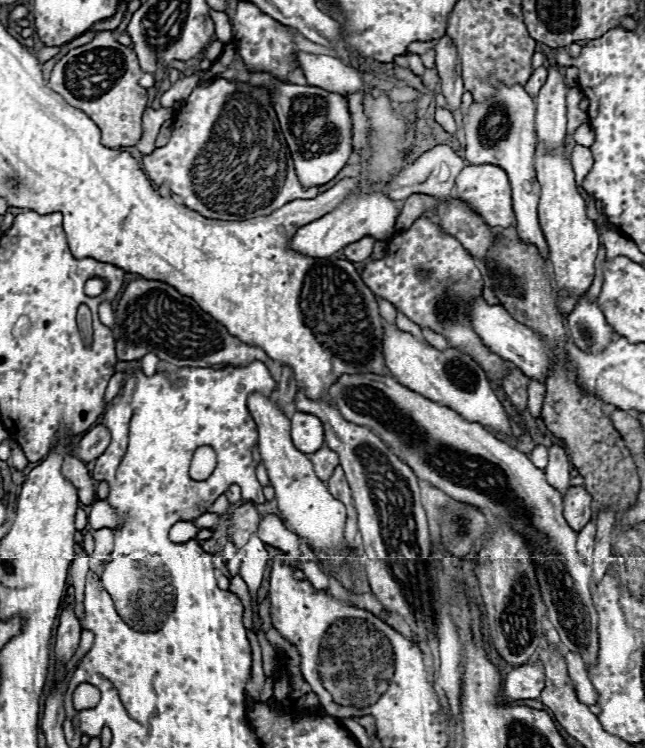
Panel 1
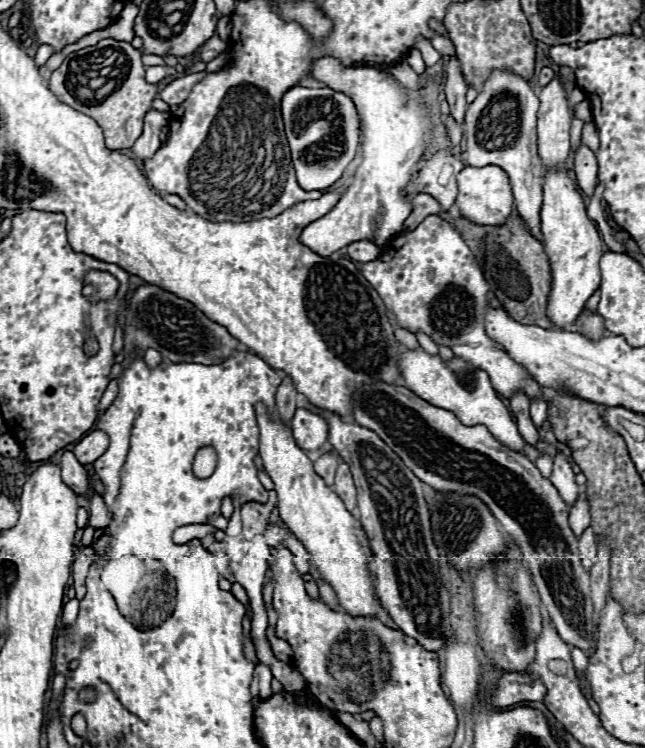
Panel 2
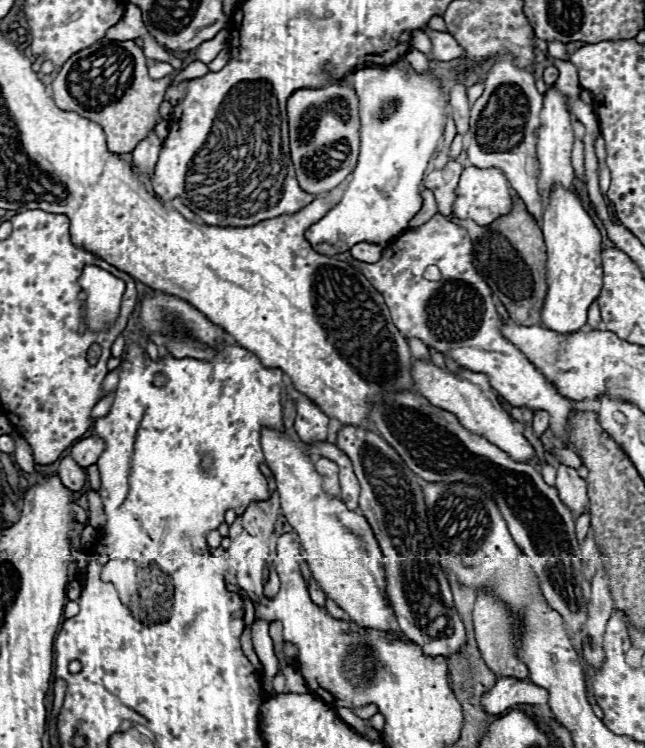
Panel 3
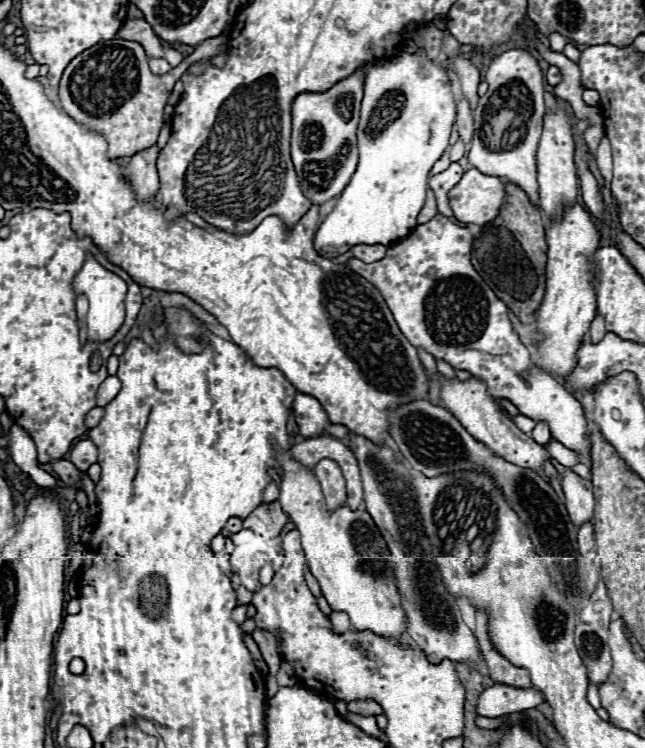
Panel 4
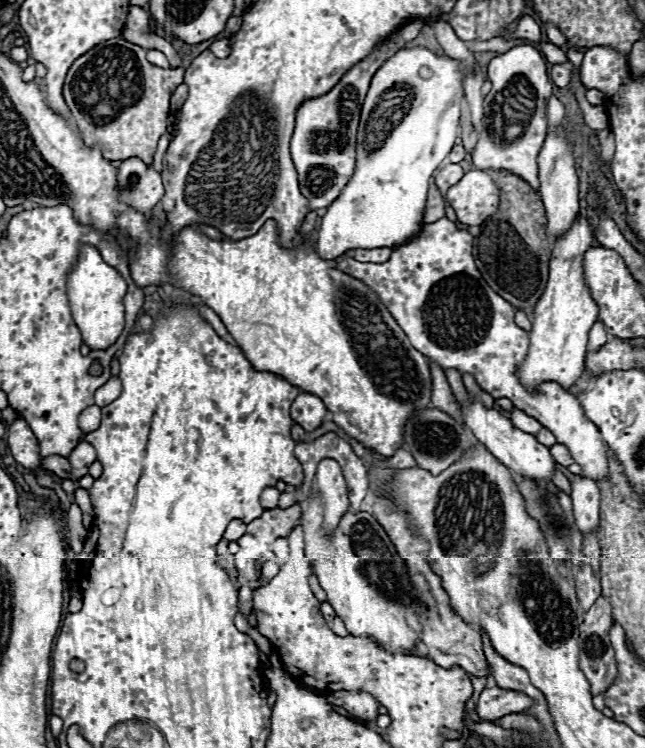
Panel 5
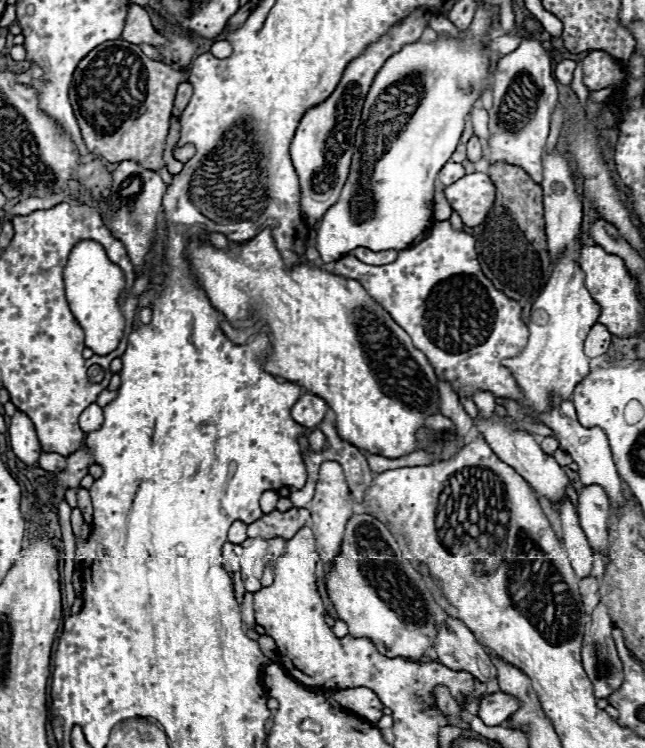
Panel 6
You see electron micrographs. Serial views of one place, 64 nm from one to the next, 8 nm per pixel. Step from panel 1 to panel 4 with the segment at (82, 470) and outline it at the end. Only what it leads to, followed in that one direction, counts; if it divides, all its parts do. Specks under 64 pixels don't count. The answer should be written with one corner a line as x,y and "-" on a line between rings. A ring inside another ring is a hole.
54,460
52,462
54,472
58,474
58,478
68,486
68,488
78,488
80,480
82,480
82,472
70,462
70,460

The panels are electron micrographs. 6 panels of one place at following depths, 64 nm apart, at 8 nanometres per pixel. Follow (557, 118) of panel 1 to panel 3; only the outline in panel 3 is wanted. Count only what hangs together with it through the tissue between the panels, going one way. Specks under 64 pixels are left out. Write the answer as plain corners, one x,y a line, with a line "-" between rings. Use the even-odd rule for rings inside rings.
556,86
548,88
544,94
544,106
542,106
542,114
540,114
540,132
538,132
538,162
540,162
540,190
542,190
542,198
546,200
548,190
554,184
562,184
566,188
572,188
572,180
574,180
574,170
570,164
570,150
572,150
572,120
570,120
570,112
566,106
566,98
556,90

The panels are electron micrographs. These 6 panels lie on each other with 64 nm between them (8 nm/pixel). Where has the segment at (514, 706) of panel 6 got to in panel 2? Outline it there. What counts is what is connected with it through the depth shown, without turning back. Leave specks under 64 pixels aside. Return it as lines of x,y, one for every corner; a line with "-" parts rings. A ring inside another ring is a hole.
506,672
500,682
498,688
494,692
494,698
490,700
490,704
494,704
496,708
506,708
510,704
522,702
522,700
532,700
538,702
542,700
546,694
546,686
542,684
542,680
530,672

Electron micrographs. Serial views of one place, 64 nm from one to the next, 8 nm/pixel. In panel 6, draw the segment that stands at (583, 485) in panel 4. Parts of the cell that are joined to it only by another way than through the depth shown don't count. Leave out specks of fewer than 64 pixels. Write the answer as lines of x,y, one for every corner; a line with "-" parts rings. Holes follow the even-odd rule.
594,484
594,486
582,486
578,490
578,520
580,528
586,534
590,546
594,550
600,550
604,556
610,550
608,542
608,514
610,514
610,502
606,492

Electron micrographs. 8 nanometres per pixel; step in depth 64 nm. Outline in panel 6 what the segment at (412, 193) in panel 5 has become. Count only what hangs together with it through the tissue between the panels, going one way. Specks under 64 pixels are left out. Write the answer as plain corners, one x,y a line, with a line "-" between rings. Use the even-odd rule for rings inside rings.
478,8
474,20
472,20
472,26
468,30
466,36
458,38
458,40
452,40
452,38
438,38
436,42
432,44
426,44
426,42
412,42
412,44
406,44
400,52
396,52
394,56
390,56
384,66
378,70
376,78
374,78
374,86
370,88
368,92
368,98
364,102
364,110
362,110
362,118
360,118
360,126
358,126
358,132
356,132
356,150
354,150
354,156
352,156
352,166
350,166
350,176
342,188
342,194
338,198
338,202
334,206
330,206
330,210
322,216
320,220
320,226
318,226
318,242
316,242
316,248
320,252
320,258
324,262
334,262
338,258
342,258
342,254
348,254
350,250
358,248
358,246
366,246
368,250
404,250
406,246
414,244
414,242
420,242
426,234
426,230
430,228
432,224
432,192
434,192
434,180
440,172
440,168
450,160
450,156
454,154
456,146
460,144
460,136
462,136
462,130
464,130
464,120
468,116
468,112
472,110
472,104
480,98
482,90
488,86
488,78
490,78
490,62
488,62
488,52
484,50
484,42
488,38
488,28
490,28
490,16
486,12
486,8

